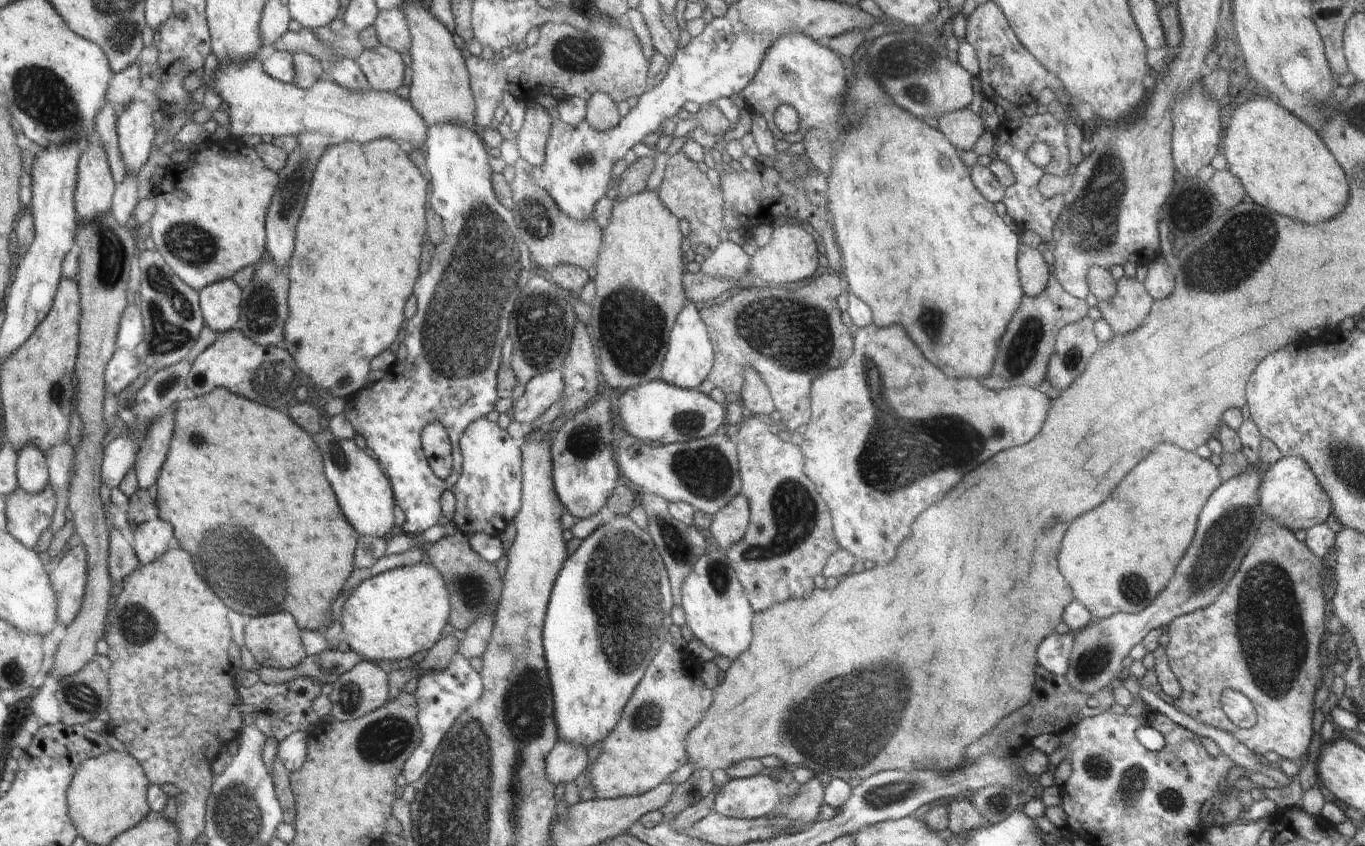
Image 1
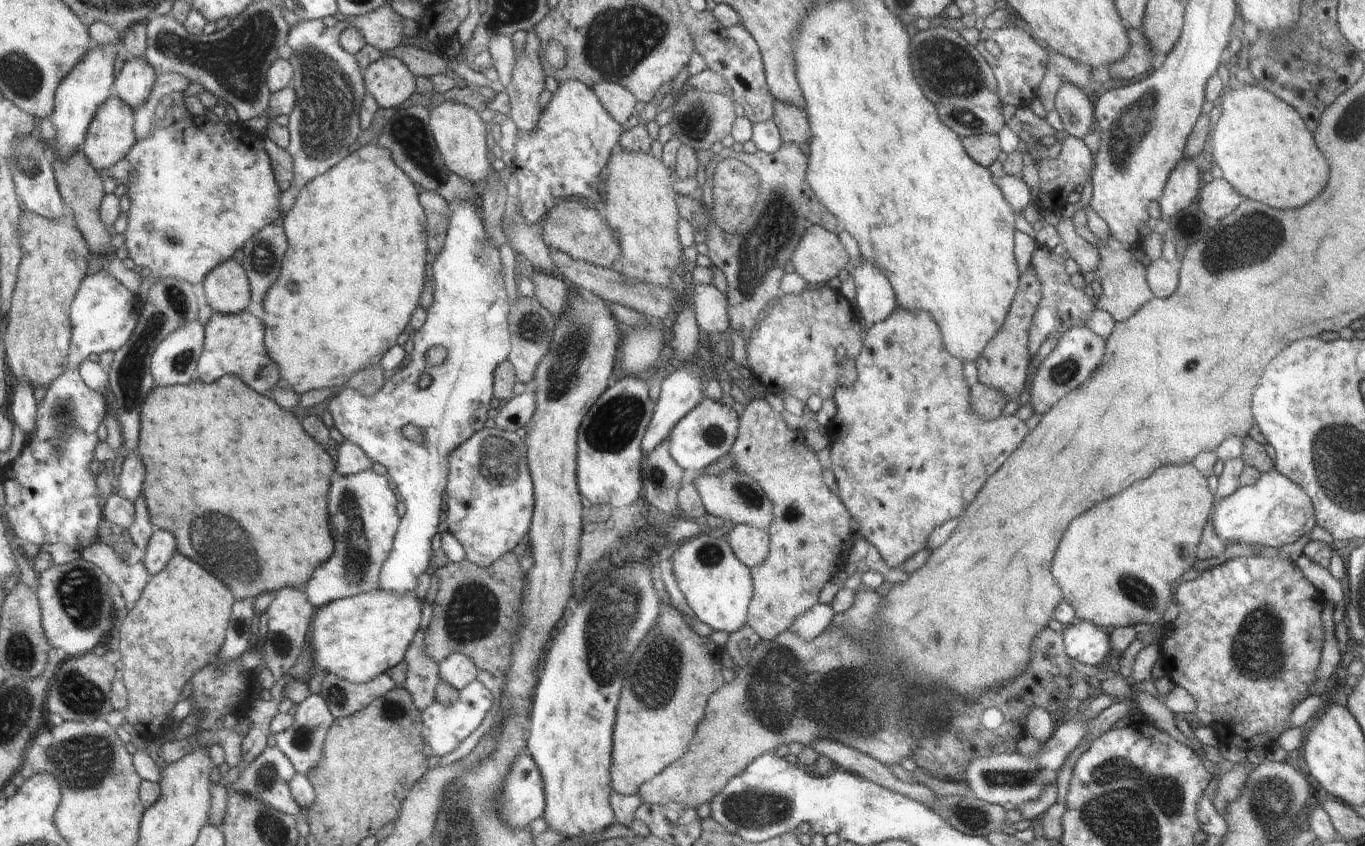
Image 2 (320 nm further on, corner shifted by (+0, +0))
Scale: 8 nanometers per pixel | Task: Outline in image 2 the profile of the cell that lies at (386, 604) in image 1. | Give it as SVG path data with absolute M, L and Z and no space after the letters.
M380 588L319 607L308 632L314 670L324 670L358 684L368 683L404 660L418 629L420 602L414 593L395 595Z

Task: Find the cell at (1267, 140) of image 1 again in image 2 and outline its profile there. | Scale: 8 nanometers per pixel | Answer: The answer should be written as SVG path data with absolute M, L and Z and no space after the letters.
M1245 85L1230 89L1221 99L1222 115L1212 127L1212 152L1217 165L1226 179L1242 196L1264 202L1272 208L1298 208L1314 200L1328 182L1328 164L1316 146L1300 113L1278 95L1260 85Z

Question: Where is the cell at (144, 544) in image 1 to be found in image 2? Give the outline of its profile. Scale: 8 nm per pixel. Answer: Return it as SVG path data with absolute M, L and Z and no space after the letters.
M154 529L147 550L141 555L145 570L153 577L161 573L177 554L177 541L173 533Z

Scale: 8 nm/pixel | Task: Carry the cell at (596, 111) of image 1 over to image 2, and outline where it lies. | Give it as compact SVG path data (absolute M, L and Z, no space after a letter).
M602 81L594 86L594 90L606 110L622 124L635 111L636 97L627 88L620 86L620 84Z

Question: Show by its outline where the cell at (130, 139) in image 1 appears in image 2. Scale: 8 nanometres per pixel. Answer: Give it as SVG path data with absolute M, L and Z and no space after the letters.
M129 56L117 78L116 92L126 102L129 102L134 110L137 110L137 106L143 104L149 97L156 77L157 74L155 70L149 65L149 62L144 57Z

